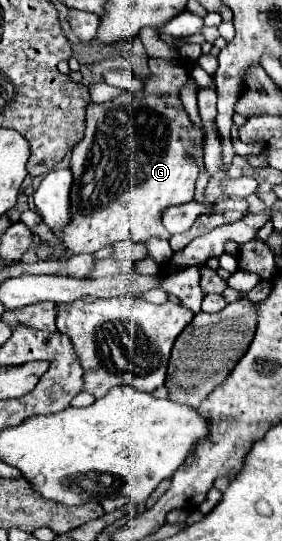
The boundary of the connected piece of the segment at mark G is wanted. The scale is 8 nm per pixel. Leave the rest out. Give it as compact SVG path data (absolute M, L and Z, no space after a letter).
M151 62L151 78L145 84L143 92L123 94L107 104L89 104L87 106L87 130L83 140L73 148L71 154L71 172L73 188L69 202L69 228L55 234L61 242L61 248L67 254L97 252L113 242L131 240L145 242L151 238L169 240L171 234L165 231L161 222L161 212L171 204L183 204L193 200L197 164L191 160L187 148L191 144L203 144L201 130L193 128L183 104L179 100L181 86L189 80L185 68L171 68L179 78L155 78L155 62Z

